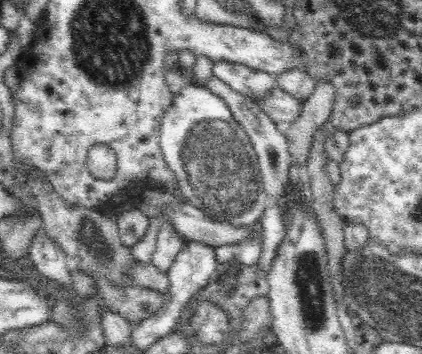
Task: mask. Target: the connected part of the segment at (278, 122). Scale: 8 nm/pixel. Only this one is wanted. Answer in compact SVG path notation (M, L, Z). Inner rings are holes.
M276 84L266 97L253 101L256 101L259 108L273 120L277 129L284 135L293 122L299 118L303 104L287 92L283 92Z

